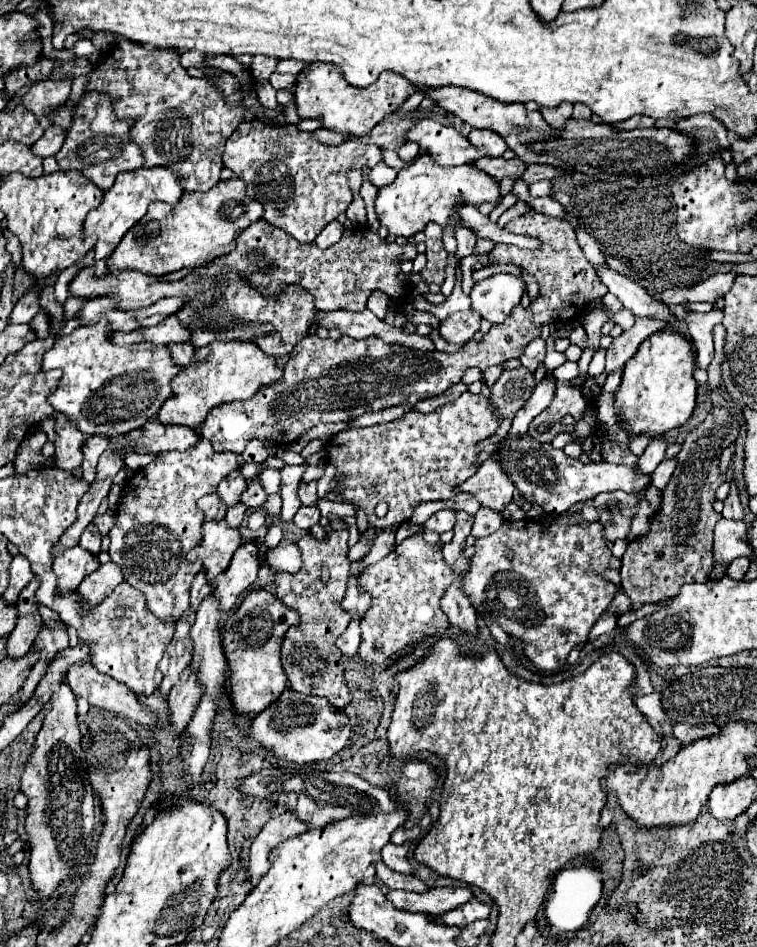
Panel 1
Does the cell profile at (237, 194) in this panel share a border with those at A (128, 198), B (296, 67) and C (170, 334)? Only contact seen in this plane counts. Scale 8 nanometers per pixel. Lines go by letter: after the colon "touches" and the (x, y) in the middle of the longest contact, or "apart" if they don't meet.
A: touches (136, 223)
B: apart
C: apart

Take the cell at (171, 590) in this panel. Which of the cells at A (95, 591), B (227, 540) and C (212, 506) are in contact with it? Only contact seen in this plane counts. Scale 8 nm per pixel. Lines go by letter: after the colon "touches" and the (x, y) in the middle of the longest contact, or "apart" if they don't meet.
A: touches (120, 568)
B: touches (202, 537)
C: touches (199, 508)

